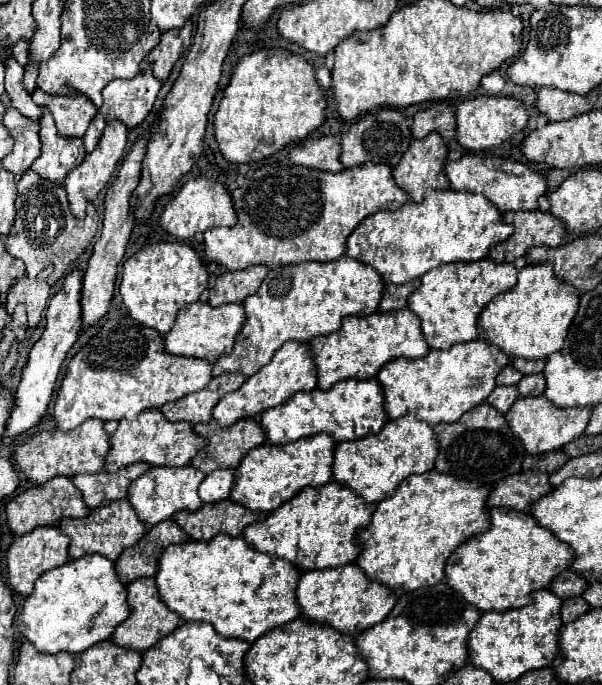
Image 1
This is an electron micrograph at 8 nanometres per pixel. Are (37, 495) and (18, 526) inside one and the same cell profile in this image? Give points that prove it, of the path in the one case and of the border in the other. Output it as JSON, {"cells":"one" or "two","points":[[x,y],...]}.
{"cells":"one","points":[[29,500],[15,524]]}

